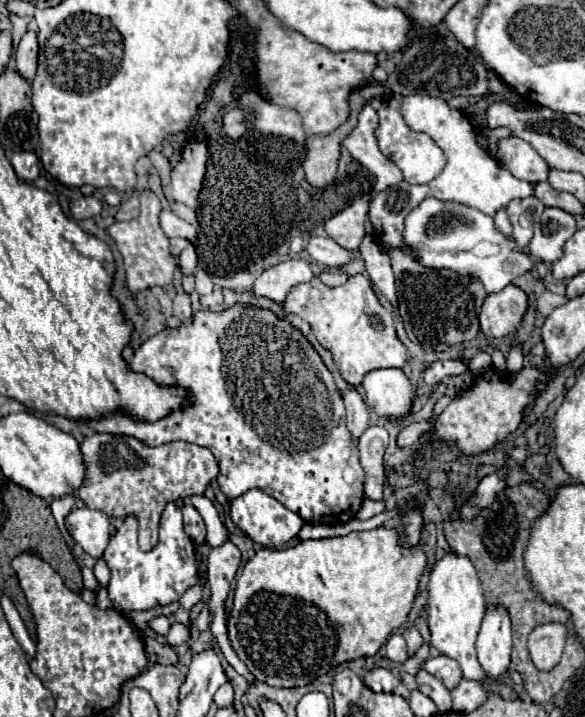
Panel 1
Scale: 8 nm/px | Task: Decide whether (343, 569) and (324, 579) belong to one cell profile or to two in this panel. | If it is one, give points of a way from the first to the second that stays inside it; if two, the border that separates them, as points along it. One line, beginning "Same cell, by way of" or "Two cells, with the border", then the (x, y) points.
Same cell, by way of (339, 583)

